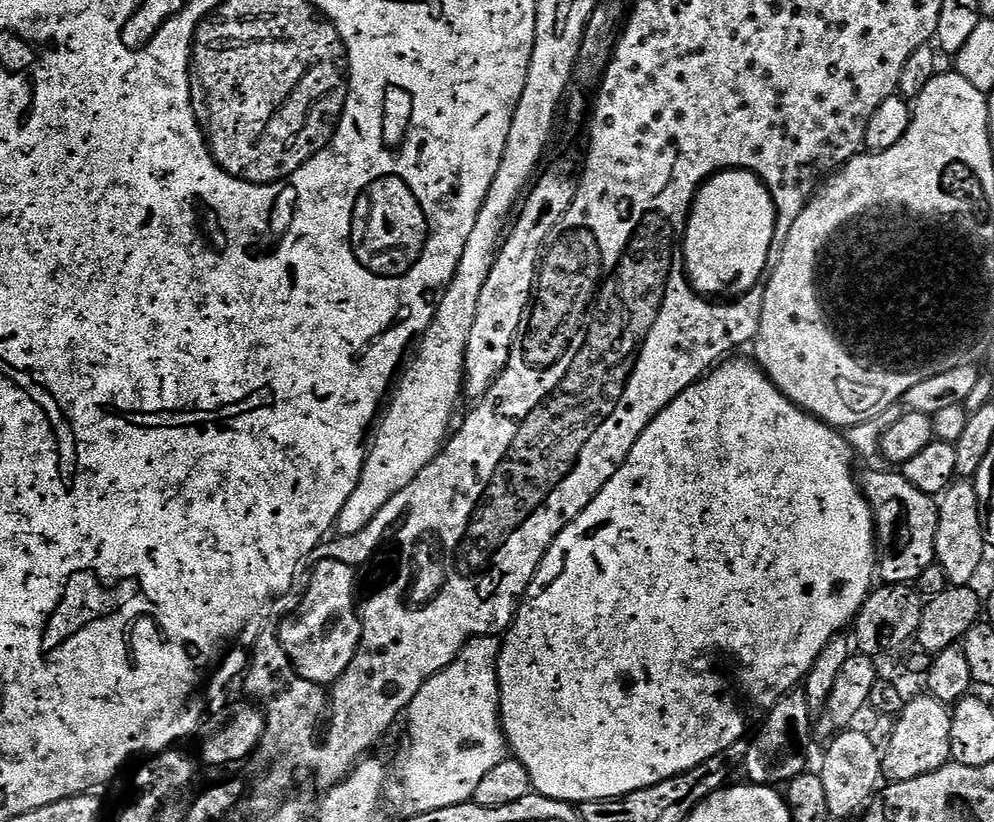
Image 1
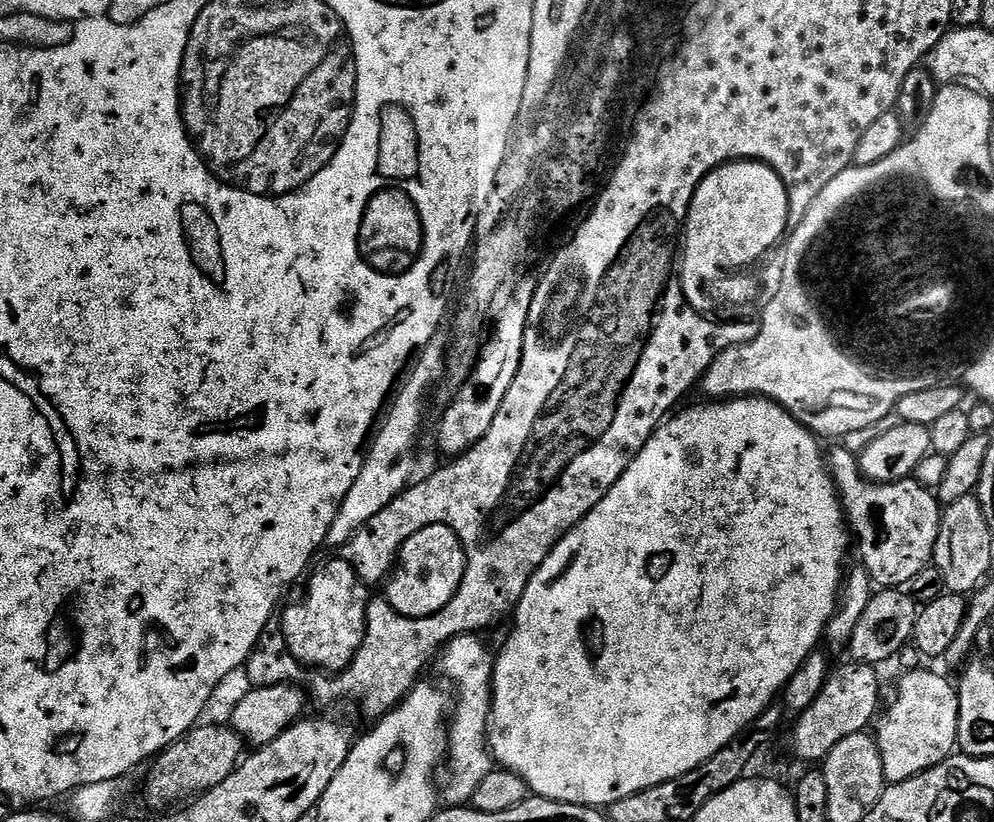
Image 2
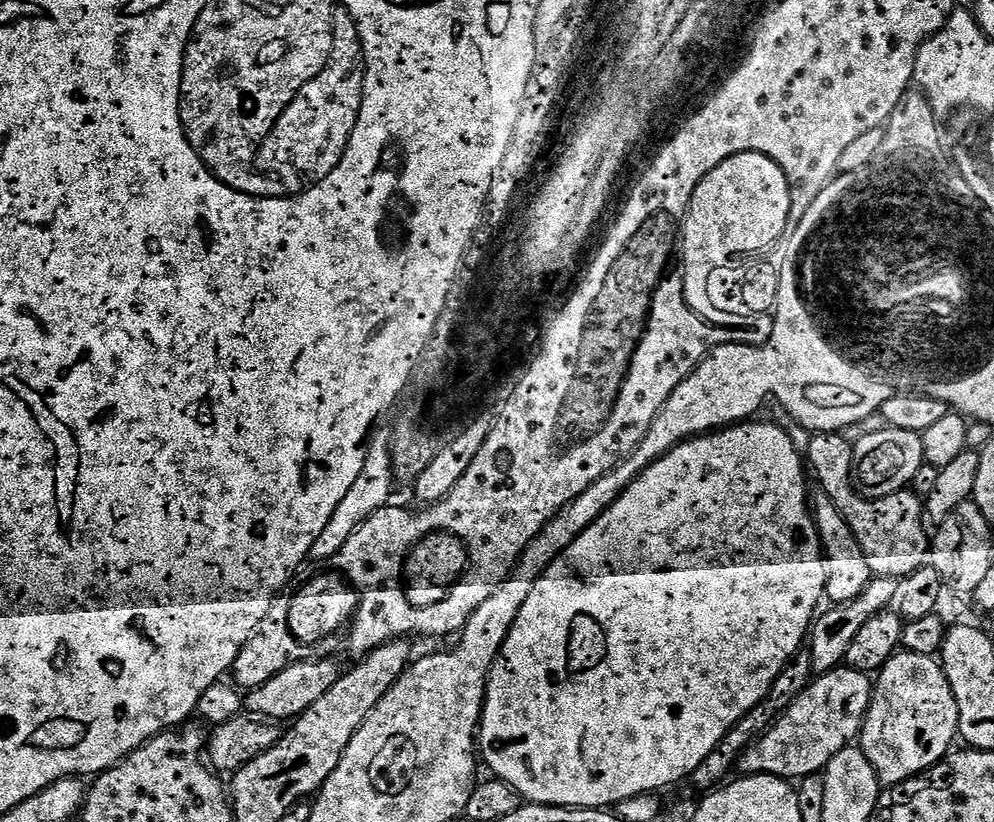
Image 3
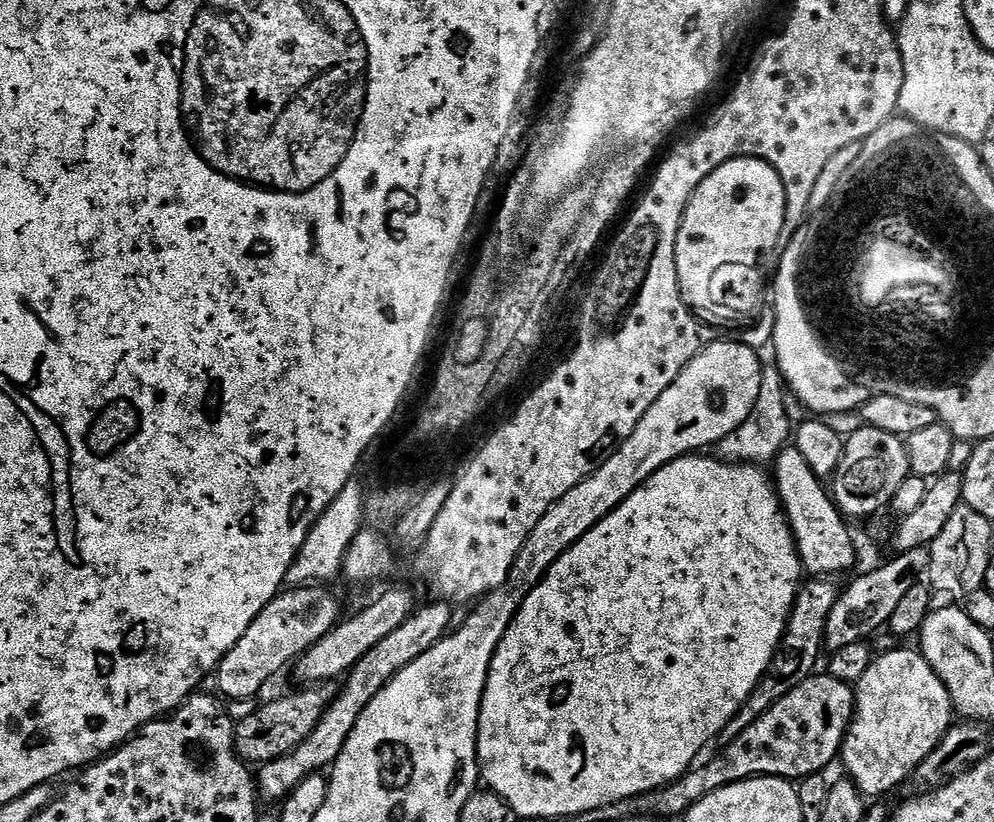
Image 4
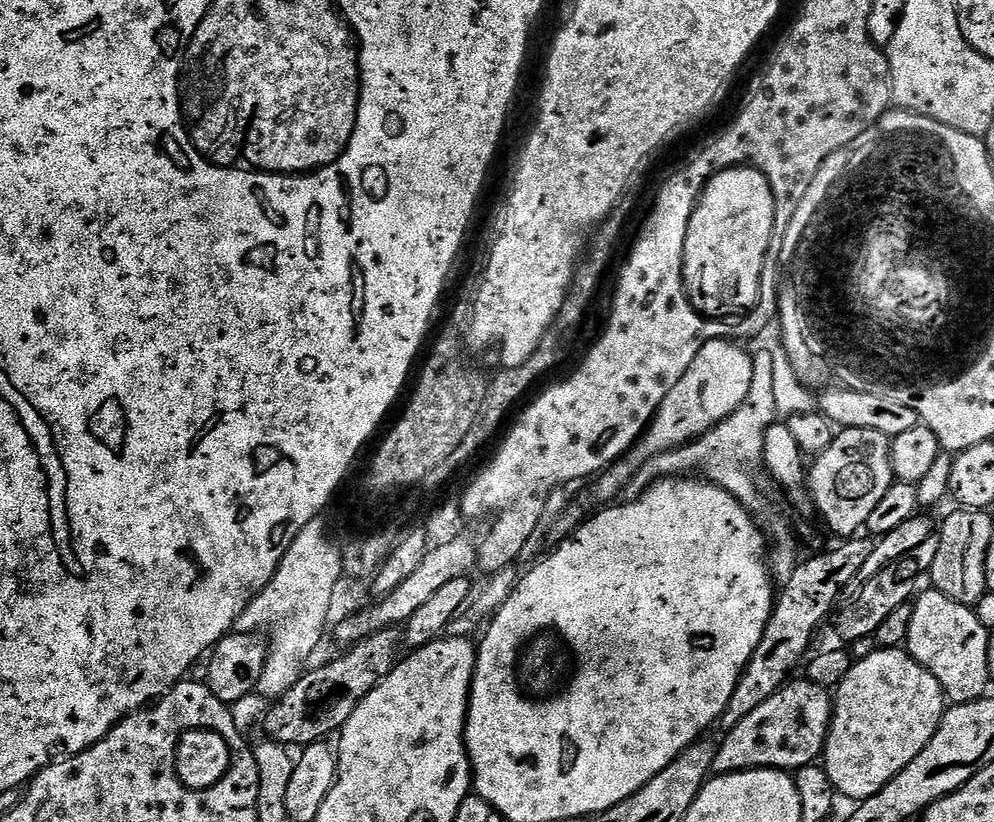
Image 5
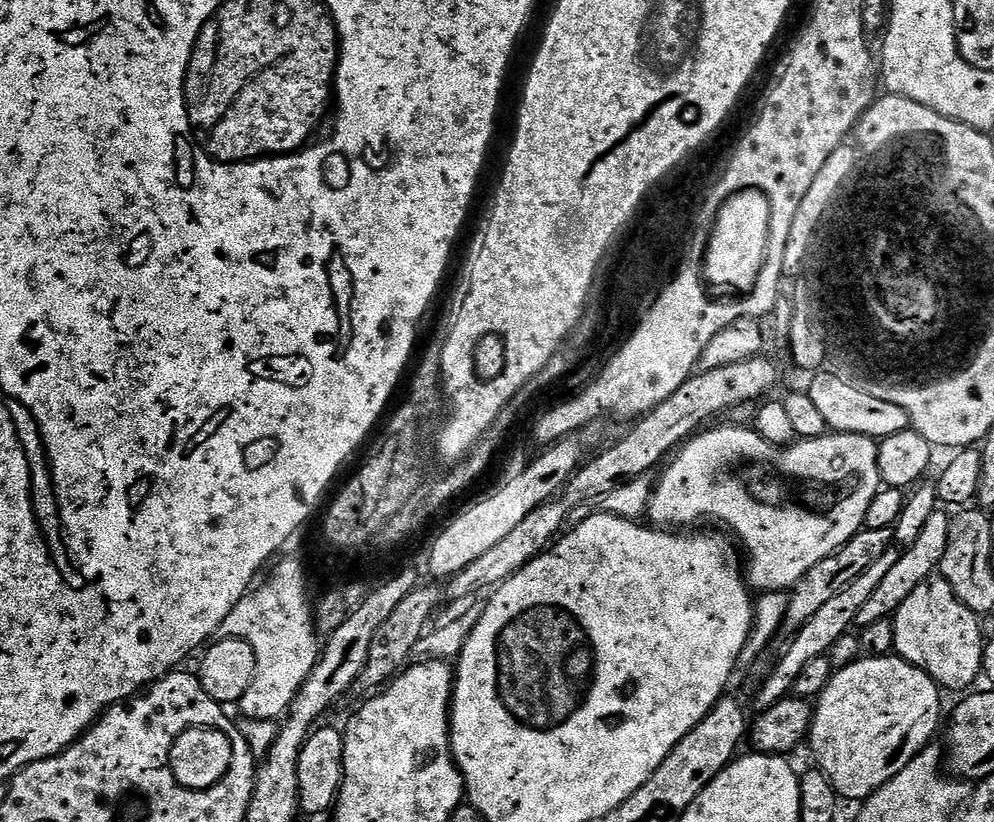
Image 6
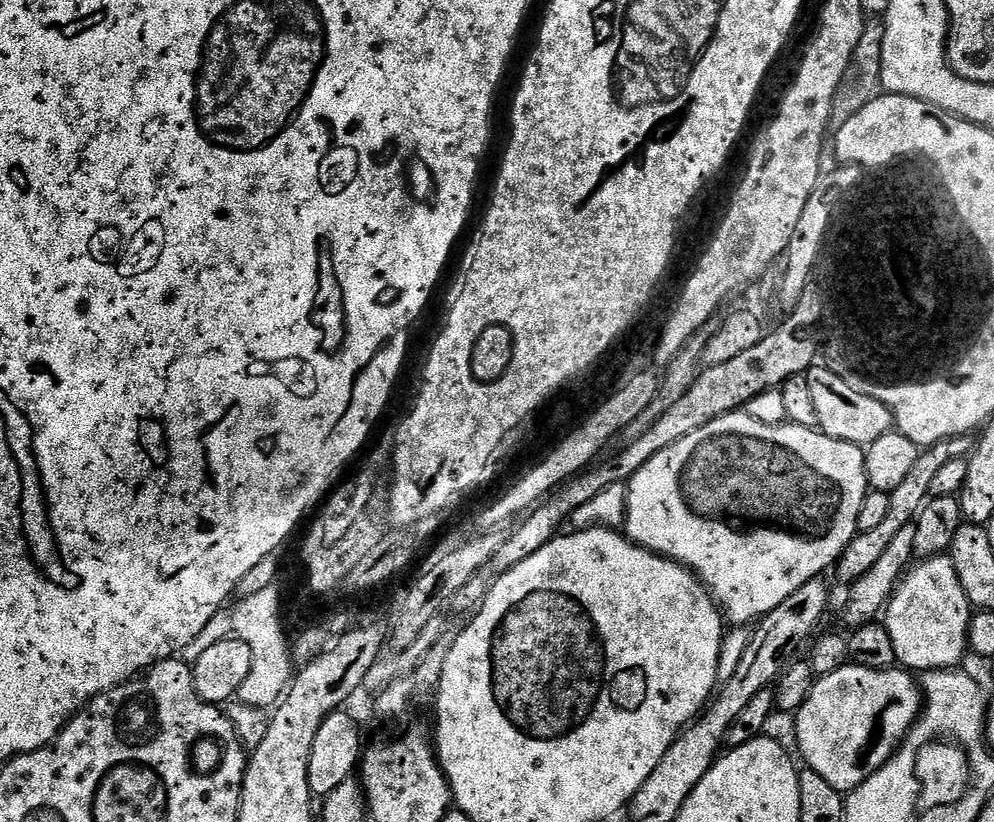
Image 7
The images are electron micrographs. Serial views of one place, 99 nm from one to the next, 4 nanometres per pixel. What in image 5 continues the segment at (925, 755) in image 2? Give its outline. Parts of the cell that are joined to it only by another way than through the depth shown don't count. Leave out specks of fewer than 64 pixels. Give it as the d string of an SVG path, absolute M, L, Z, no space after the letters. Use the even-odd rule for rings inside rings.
M903 647L880 648L869 656L857 659L846 678L834 692L832 727L828 730L828 741L824 743L822 767L841 797L849 796L859 802L878 794L886 782L890 782L934 738L946 711L946 697L938 678L930 674L920 663L909 656Z

